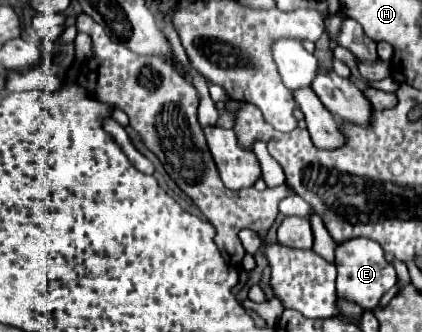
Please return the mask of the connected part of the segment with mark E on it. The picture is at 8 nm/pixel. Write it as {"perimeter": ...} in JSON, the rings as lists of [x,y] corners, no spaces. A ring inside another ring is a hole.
{"perimeter":[[[354,237],[338,243],[334,253],[334,265],[338,269],[338,279],[336,279],[338,297],[350,303],[356,303],[366,311],[372,311],[374,307],[378,307],[382,295],[396,285],[396,271],[386,261],[380,243],[366,237]]]}

